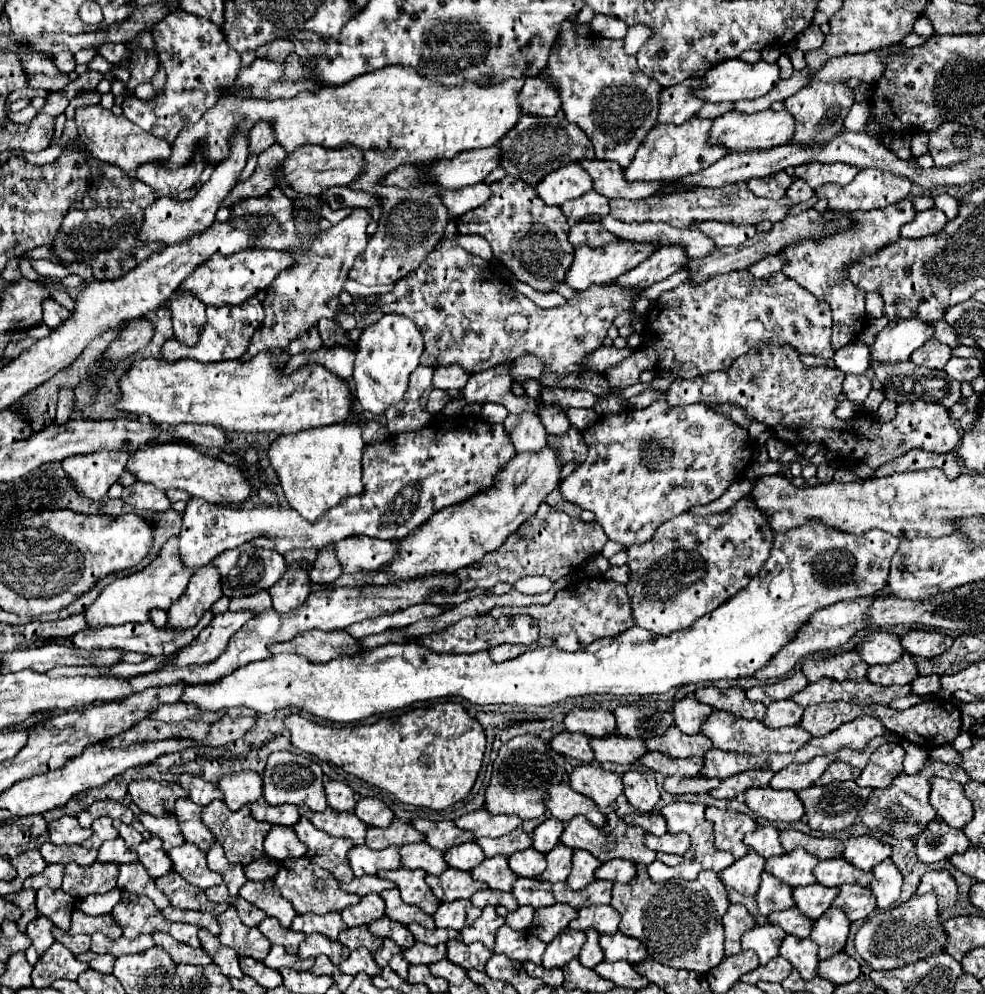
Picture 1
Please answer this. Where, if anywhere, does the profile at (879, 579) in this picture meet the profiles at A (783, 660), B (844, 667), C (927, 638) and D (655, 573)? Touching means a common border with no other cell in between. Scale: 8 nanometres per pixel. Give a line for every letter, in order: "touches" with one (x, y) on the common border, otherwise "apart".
A: touches (804, 624)
B: apart
C: apart
D: touches (714, 608)

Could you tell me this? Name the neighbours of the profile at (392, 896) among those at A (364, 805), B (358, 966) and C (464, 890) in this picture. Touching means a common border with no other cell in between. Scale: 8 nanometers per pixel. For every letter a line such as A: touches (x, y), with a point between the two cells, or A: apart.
A: apart
B: apart
C: apart

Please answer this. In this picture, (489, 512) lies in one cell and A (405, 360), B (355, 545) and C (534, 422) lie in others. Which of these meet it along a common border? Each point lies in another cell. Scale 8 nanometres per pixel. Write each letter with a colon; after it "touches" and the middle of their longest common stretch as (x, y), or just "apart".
A: apart
B: touches (396, 558)
C: touches (530, 450)

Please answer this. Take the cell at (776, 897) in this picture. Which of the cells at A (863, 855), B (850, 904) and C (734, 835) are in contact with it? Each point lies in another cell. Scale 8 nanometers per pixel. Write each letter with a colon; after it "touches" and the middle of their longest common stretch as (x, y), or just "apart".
A: apart
B: apart
C: apart

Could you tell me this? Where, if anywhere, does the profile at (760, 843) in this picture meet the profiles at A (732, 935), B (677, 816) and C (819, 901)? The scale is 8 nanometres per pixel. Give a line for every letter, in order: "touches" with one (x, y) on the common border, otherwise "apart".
A: apart
B: apart
C: apart

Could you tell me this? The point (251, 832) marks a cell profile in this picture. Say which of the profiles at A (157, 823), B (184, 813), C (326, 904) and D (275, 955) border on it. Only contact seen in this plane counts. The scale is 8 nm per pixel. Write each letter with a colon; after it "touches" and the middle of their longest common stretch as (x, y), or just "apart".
A: apart
B: touches (206, 826)
C: apart
D: apart

